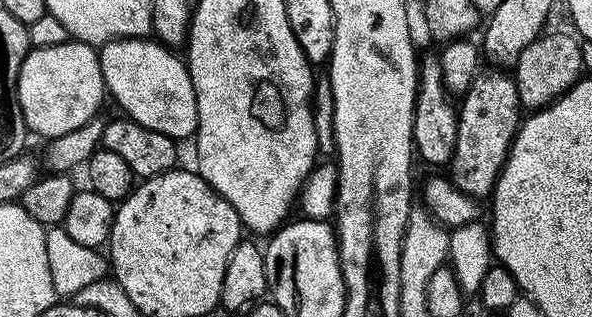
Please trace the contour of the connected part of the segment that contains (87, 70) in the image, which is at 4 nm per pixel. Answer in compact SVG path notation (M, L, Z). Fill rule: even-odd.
M69 39L58 47L32 49L20 68L16 94L29 130L43 139L78 131L101 112L106 90L99 52L85 41Z

